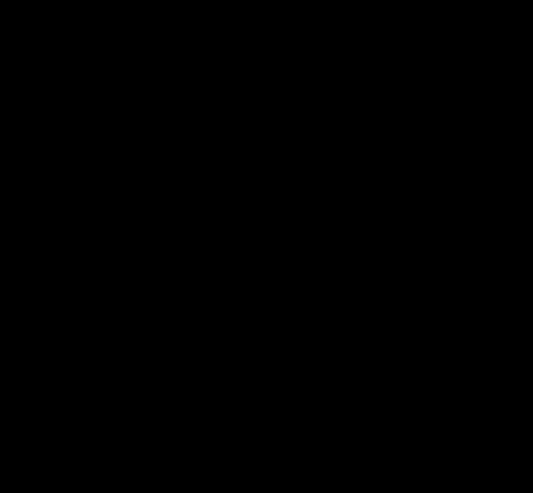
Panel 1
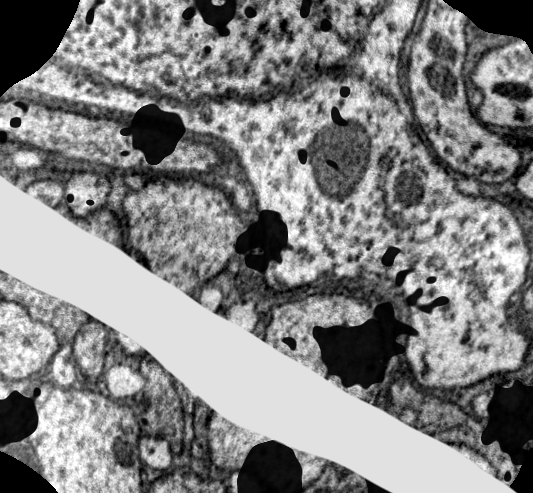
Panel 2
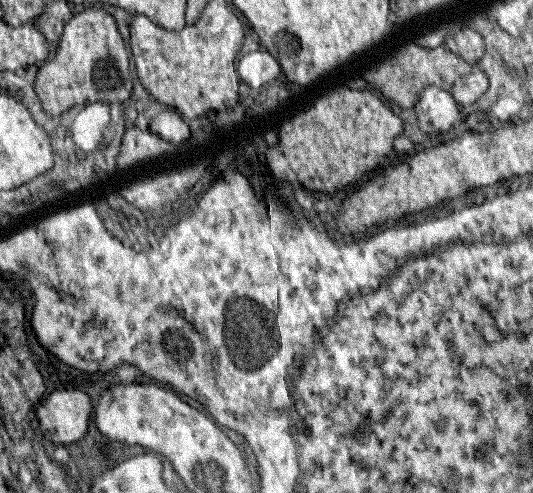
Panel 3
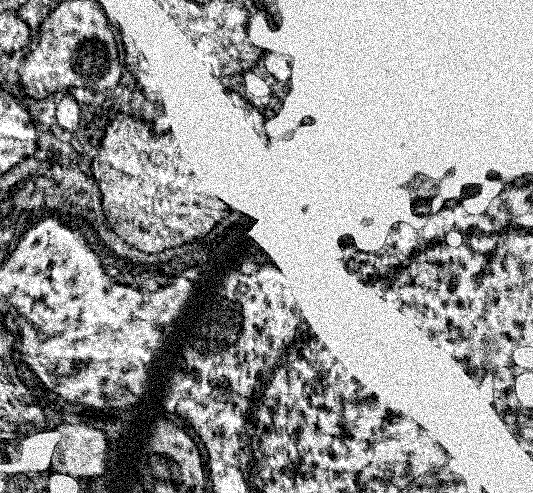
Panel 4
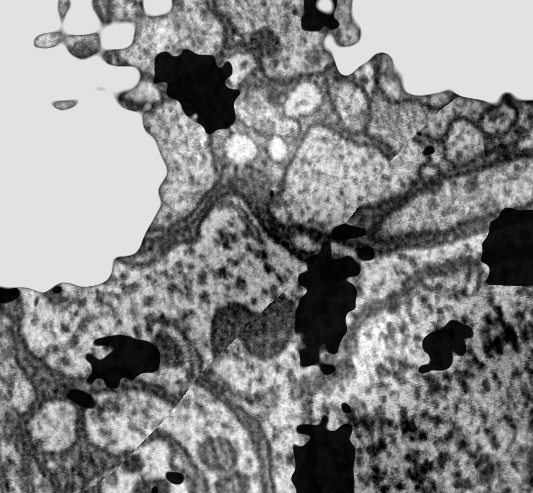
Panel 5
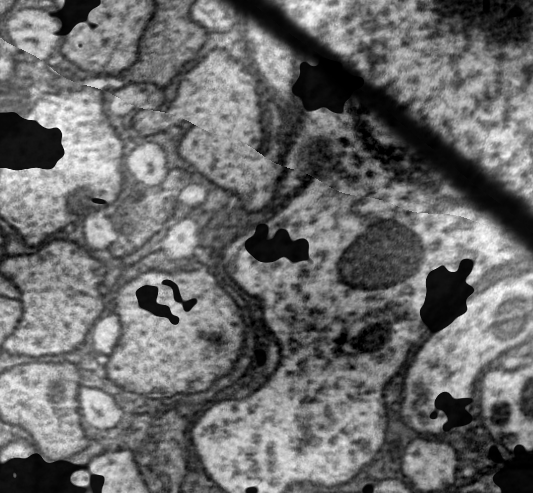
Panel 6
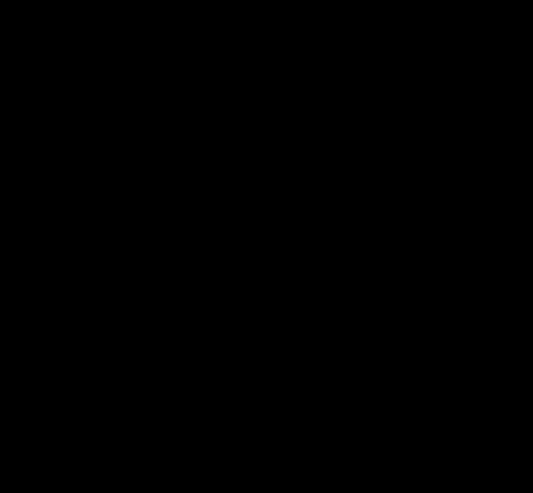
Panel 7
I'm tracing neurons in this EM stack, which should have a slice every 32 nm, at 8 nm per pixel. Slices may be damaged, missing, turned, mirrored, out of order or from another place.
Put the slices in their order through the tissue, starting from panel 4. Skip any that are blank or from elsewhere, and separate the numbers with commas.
4, 3, 2, 5, 6

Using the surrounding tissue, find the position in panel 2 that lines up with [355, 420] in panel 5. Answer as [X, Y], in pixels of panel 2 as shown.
[326, 11]

